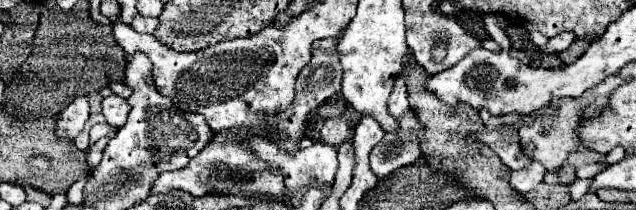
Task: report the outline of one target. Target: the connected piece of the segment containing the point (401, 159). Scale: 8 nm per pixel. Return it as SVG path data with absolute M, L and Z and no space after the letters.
M399 75L397 81L395 81L395 85L393 85L391 97L389 97L389 101L387 101L387 113L389 113L389 103L391 103L391 117L395 119L395 123L399 125L399 129L385 133L385 137L383 137L383 139L373 147L373 151L371 151L371 169L373 169L373 173L375 173L379 179L387 177L389 173L397 171L399 167L413 165L413 163L419 161L421 155L423 155L423 153L421 153L421 133L423 133L421 129L423 129L423 125L421 125L421 121L419 121L415 109L413 109L413 107L409 105L409 101L407 101L407 87L405 87L403 75Z

